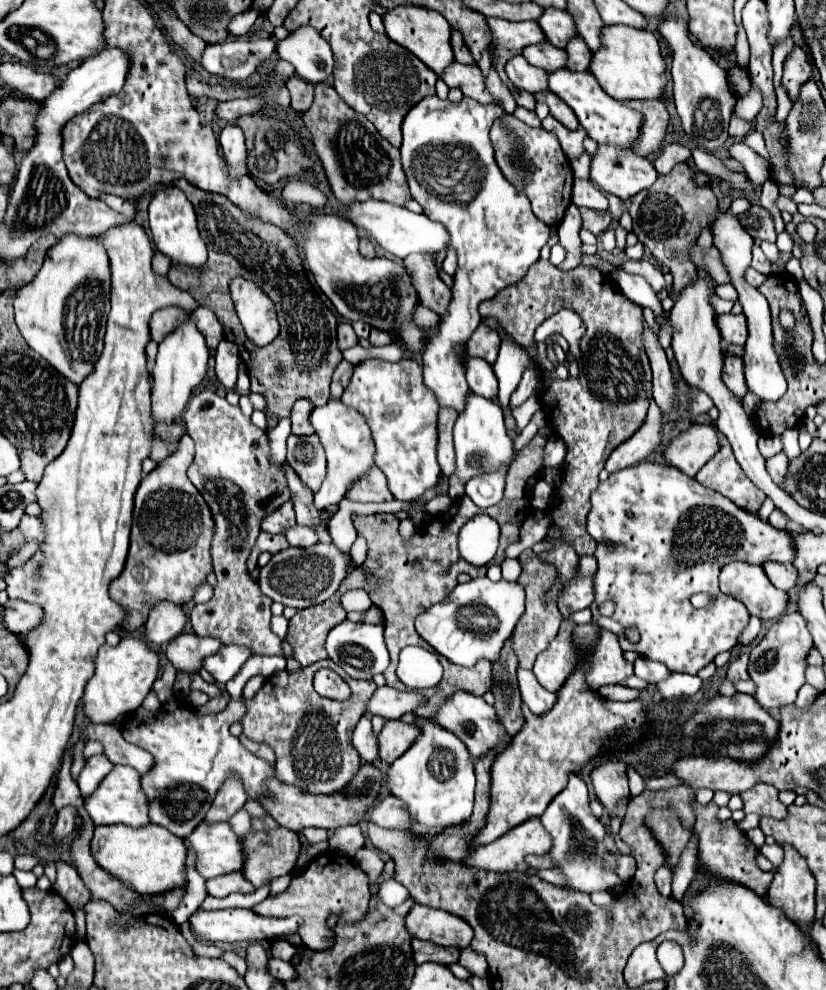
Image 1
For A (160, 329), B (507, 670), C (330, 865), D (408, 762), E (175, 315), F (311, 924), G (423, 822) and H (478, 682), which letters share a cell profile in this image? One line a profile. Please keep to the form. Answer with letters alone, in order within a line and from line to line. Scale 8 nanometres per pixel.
A E
B
C F
D G
H

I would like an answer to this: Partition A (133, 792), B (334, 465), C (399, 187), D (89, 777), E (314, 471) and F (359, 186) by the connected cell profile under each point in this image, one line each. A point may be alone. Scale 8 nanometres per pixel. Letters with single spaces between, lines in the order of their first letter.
A
B
C F
D
E

